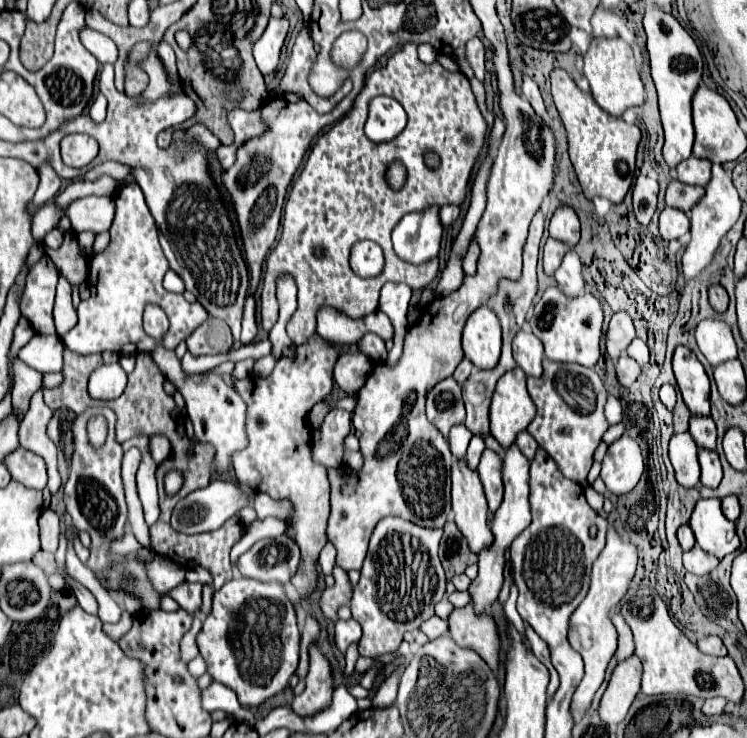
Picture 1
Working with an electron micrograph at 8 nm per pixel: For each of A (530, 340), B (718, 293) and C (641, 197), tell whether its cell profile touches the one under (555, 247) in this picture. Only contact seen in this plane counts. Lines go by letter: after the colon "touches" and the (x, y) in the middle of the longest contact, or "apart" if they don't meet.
A: apart
B: apart
C: apart

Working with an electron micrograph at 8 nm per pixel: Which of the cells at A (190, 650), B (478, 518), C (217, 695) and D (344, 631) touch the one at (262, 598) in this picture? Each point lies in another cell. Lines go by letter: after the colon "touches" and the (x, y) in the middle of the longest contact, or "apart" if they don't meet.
A: touches (196, 636)
B: apart
C: touches (232, 690)
D: apart

